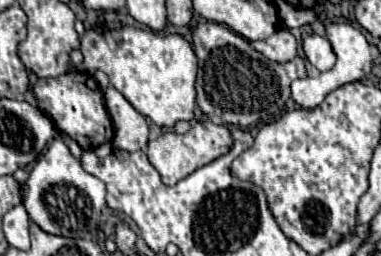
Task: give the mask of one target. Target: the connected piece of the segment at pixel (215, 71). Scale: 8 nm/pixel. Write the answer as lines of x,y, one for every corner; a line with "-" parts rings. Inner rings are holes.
200,22
194,30
194,52
198,56
198,80
196,80
196,104
206,116
220,116
224,122
236,124
240,128
248,128
258,122
272,122
286,110
286,100
290,98
290,84
296,78
306,76
306,66
302,58
294,58
286,64
268,62
256,50
250,48
248,40
240,34
232,32
224,24
216,22

